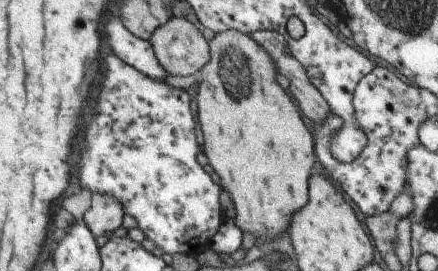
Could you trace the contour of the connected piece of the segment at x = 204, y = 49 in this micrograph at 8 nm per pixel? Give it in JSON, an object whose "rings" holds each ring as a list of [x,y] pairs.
{"rings":[[[171,16],[166,24],[158,26],[150,37],[157,61],[168,73],[176,76],[198,75],[199,70],[210,62],[211,54],[209,42],[204,38],[203,32],[186,18]]]}

